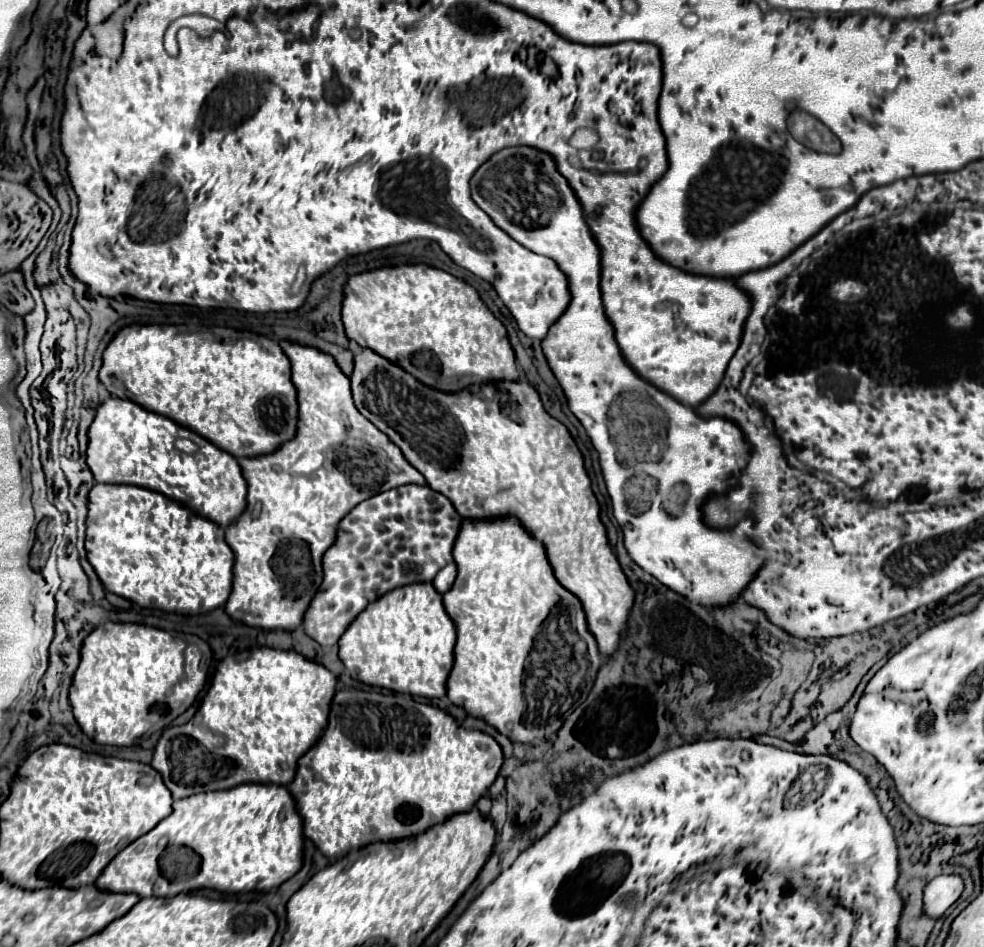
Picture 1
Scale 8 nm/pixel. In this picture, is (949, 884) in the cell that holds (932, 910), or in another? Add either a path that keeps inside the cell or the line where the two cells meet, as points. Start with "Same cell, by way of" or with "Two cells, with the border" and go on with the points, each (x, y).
Same cell, by way of (943, 897)

